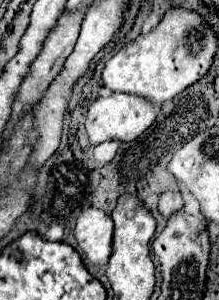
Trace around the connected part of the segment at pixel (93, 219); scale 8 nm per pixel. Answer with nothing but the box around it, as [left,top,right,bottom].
[74,210,112,264]

